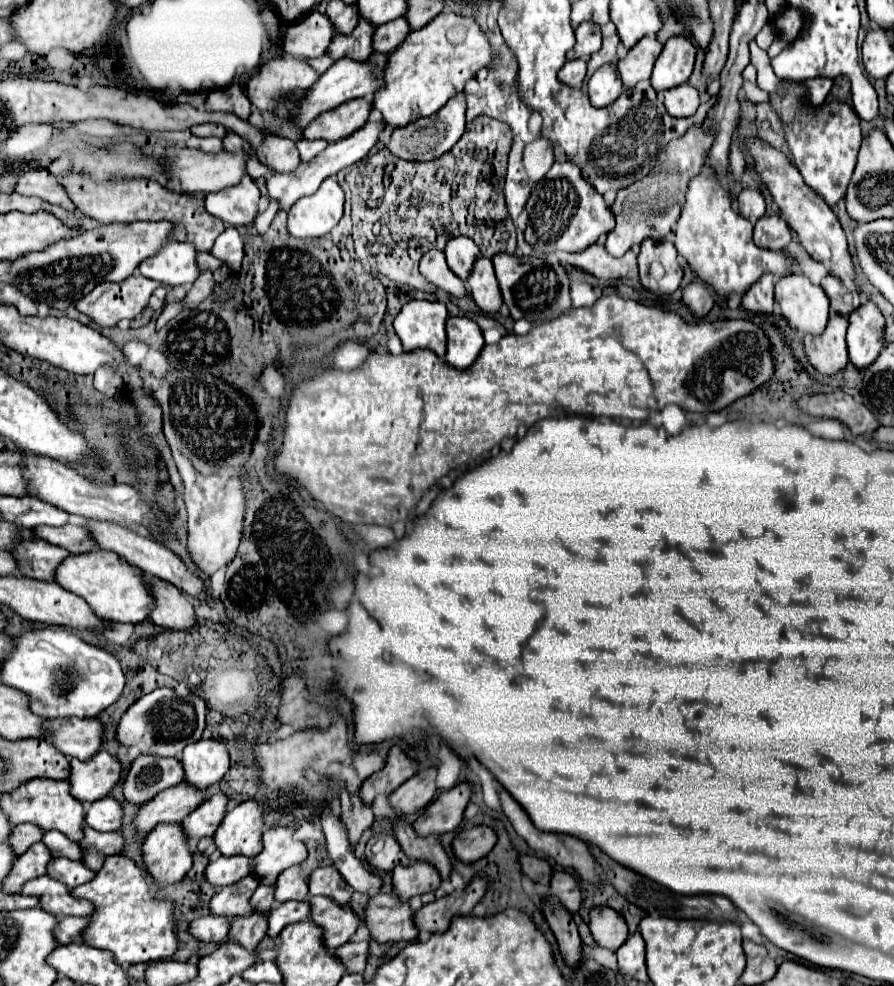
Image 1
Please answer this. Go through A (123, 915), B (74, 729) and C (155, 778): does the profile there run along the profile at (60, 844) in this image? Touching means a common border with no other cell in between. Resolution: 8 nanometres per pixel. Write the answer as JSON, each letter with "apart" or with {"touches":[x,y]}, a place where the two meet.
{"A":"apart","B":"apart","C":"apart"}

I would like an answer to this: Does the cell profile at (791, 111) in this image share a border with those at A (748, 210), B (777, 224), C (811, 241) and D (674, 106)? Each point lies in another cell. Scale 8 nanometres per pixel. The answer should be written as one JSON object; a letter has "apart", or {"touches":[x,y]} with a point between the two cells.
{"A":"apart","B":"apart","C":{"touches":[806,183]},"D":"apart"}

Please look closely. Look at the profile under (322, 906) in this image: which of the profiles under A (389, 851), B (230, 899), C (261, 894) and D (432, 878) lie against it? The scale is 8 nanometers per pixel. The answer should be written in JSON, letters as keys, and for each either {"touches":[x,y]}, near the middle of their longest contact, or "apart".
{"A":"apart","B":"apart","C":"apart","D":"apart"}

